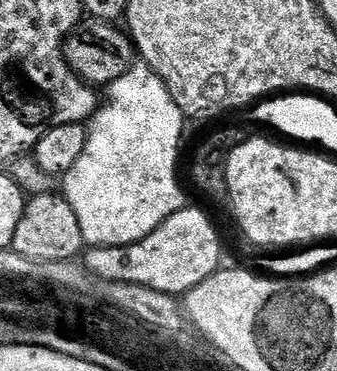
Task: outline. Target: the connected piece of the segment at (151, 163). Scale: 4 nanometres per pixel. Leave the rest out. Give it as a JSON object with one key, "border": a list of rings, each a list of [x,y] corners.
{"border":[[[145,64],[137,65],[131,65],[115,82],[105,87],[106,103],[98,111],[95,109],[89,119],[86,126],[86,143],[84,144],[84,150],[80,152],[80,160],[76,160],[76,164],[72,164],[72,168],[61,179],[61,193],[72,208],[72,212],[76,212],[76,221],[80,223],[83,243],[90,248],[95,246],[131,246],[136,244],[140,240],[147,238],[160,223],[168,220],[168,216],[172,216],[177,210],[181,210],[187,205],[186,194],[182,191],[181,184],[178,183],[178,145],[182,142],[184,115],[182,115],[180,108],[172,100],[168,88],[160,80],[158,73]]]}

